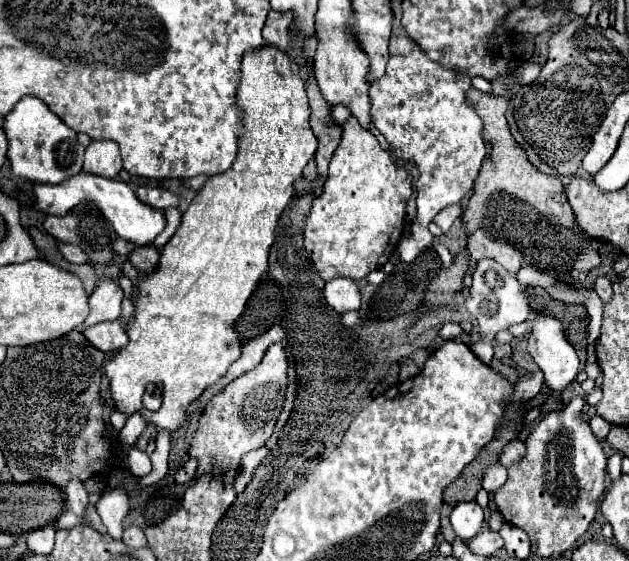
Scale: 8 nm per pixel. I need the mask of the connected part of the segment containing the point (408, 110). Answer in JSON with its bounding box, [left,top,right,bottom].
[369,26,487,227]

